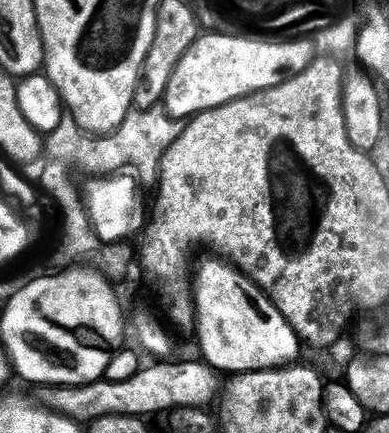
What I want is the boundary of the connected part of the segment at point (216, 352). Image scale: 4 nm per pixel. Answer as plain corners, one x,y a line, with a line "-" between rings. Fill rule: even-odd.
213,261
202,267
193,280
194,310
198,343
202,346
201,358
218,373
241,373
243,371
270,371
273,367
284,367
295,362
300,348
296,332
290,328
286,318
276,309
276,305
253,281
236,267
225,261

